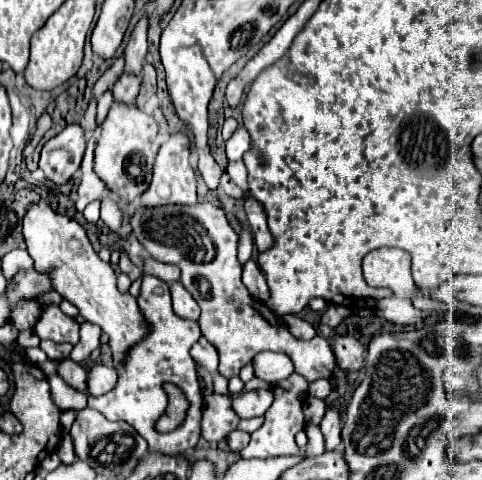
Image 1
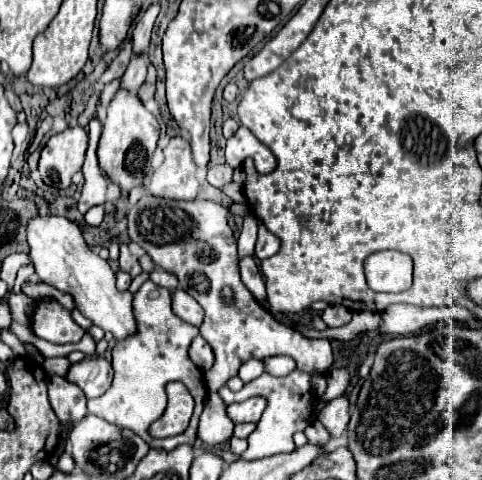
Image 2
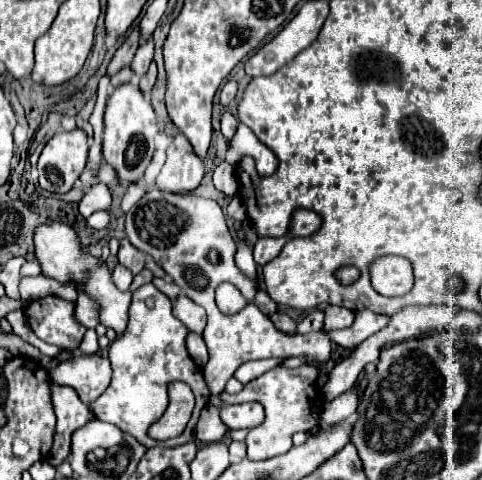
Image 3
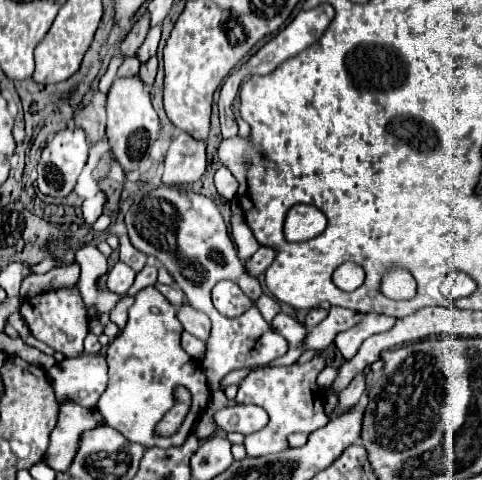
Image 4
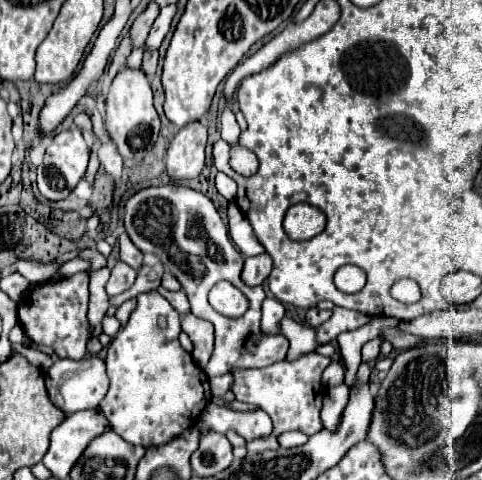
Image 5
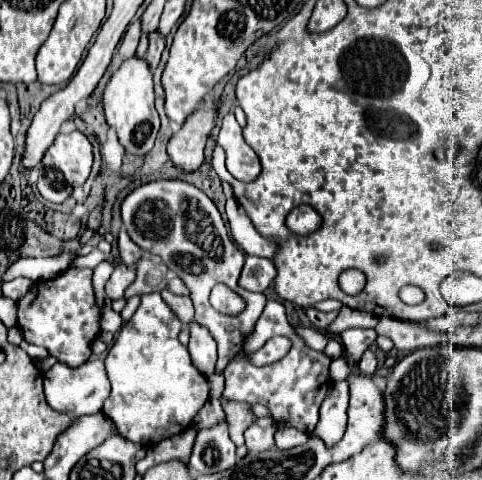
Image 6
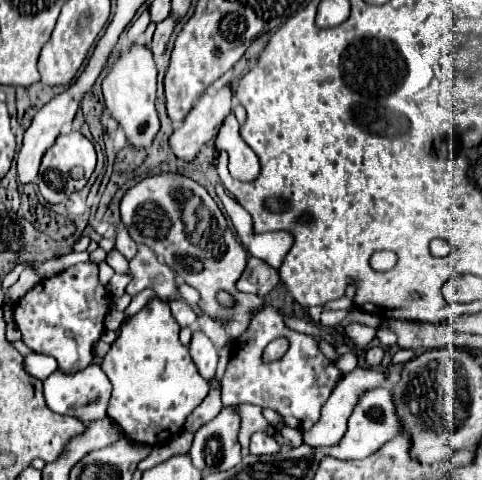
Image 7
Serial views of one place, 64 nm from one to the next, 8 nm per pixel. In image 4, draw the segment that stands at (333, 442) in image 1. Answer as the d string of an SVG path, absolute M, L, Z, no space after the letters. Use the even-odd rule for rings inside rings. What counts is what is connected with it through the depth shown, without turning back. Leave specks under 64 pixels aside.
M358 372L356 374L356 380L352 380L352 384L340 392L340 406L338 406L338 414L340 412L346 412L352 404L356 404L360 400L360 396L364 394L366 390L366 374L364 372Z

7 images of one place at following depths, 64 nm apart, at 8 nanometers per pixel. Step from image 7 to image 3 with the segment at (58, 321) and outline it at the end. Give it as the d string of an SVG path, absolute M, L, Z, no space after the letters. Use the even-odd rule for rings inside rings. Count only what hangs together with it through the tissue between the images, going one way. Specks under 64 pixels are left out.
M48 296L42 300L28 302L24 316L32 332L48 342L58 346L64 352L78 350L86 328L74 316L74 302L68 302L58 296Z

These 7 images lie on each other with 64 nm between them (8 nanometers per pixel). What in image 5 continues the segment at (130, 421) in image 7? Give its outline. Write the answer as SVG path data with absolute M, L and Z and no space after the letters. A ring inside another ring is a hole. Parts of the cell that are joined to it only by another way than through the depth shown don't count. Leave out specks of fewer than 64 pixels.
M154 290L138 296L138 306L132 312L128 324L108 344L106 368L110 378L110 390L100 404L100 410L108 418L112 430L116 430L118 436L128 440L130 444L150 448L170 442L172 438L180 436L186 428L196 424L200 412L212 400L208 376L194 364L192 356L180 346L178 334L180 334L180 314L170 306L166 298L162 298Z

